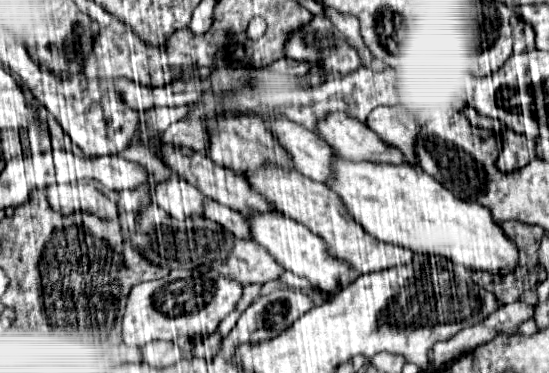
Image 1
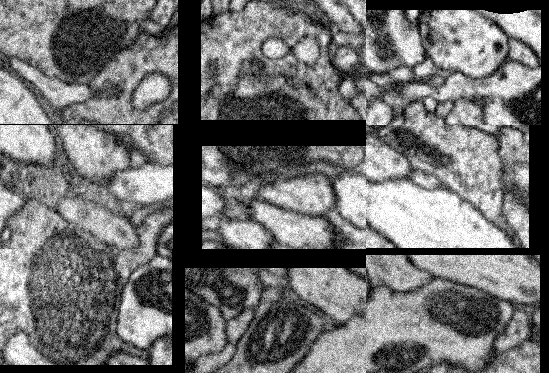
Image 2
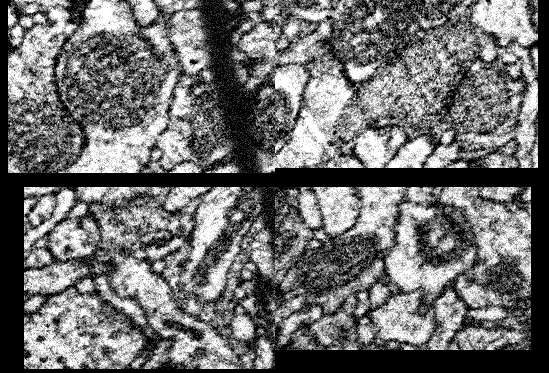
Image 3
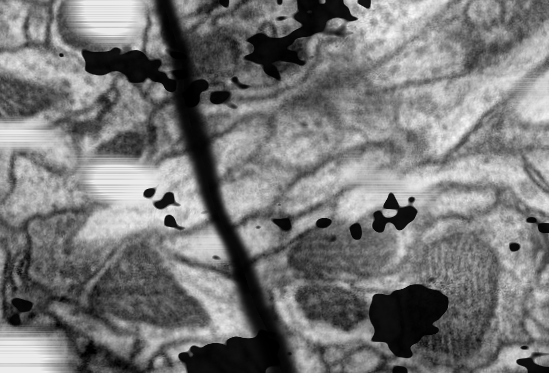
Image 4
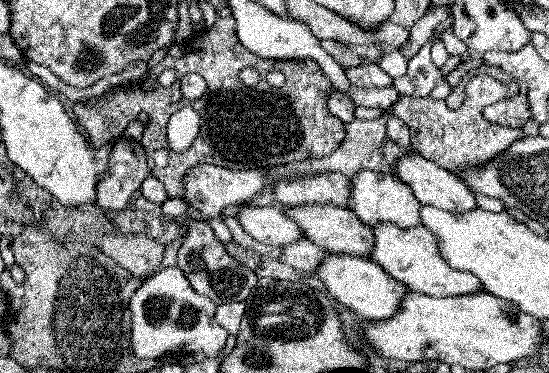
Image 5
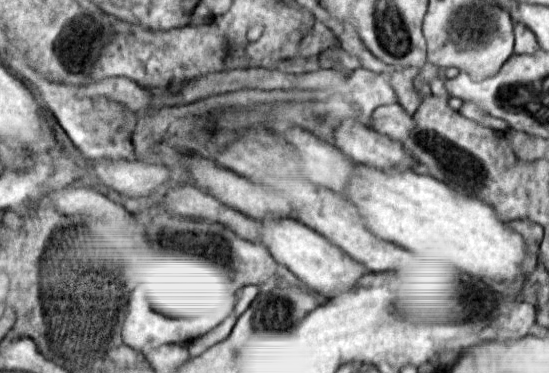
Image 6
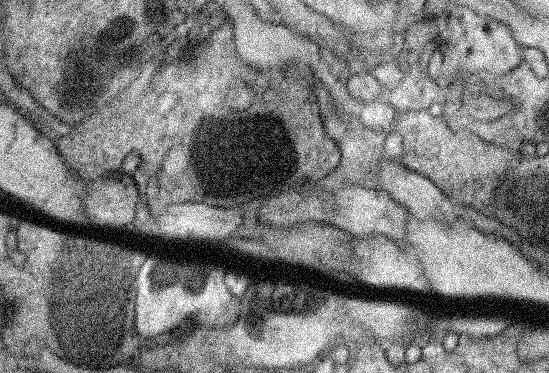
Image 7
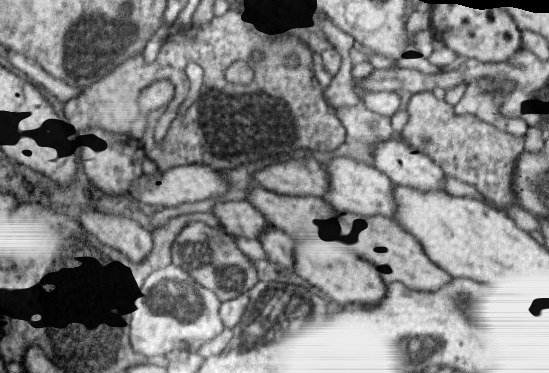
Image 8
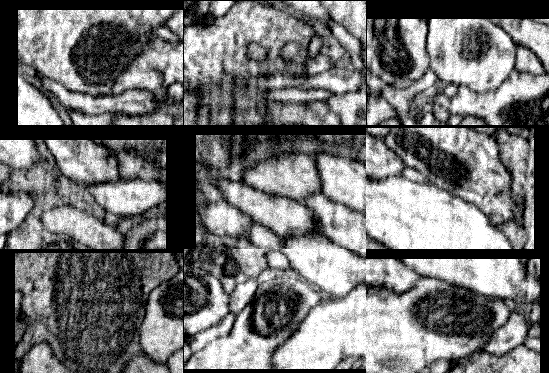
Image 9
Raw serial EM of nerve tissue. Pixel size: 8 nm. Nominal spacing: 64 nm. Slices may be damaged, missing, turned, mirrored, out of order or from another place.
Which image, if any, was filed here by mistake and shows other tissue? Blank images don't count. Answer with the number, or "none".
3

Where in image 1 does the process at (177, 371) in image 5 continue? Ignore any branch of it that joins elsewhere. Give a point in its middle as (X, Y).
(123, 354)

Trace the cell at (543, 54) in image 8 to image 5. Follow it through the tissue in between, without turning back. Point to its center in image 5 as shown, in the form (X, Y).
(543, 45)

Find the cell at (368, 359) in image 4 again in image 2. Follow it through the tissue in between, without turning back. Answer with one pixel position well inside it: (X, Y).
(164, 354)

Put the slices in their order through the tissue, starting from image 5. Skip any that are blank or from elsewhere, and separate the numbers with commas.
5, 7, 8, 2, 9, 6, 1, 4

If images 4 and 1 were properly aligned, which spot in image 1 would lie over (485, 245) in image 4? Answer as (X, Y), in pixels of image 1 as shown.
(52, 241)

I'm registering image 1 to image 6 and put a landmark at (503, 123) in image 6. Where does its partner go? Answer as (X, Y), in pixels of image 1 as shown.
(503, 123)

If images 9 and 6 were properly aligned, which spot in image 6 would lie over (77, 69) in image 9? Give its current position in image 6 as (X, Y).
(59, 59)

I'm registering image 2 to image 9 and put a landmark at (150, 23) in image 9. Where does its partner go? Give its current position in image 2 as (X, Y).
(126, 12)

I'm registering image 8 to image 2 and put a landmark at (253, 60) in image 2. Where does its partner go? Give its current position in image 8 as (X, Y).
(235, 65)

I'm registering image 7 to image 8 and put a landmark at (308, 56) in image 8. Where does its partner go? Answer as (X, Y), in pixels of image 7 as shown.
(306, 66)

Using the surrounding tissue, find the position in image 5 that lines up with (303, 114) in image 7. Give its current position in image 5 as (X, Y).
(307, 94)

